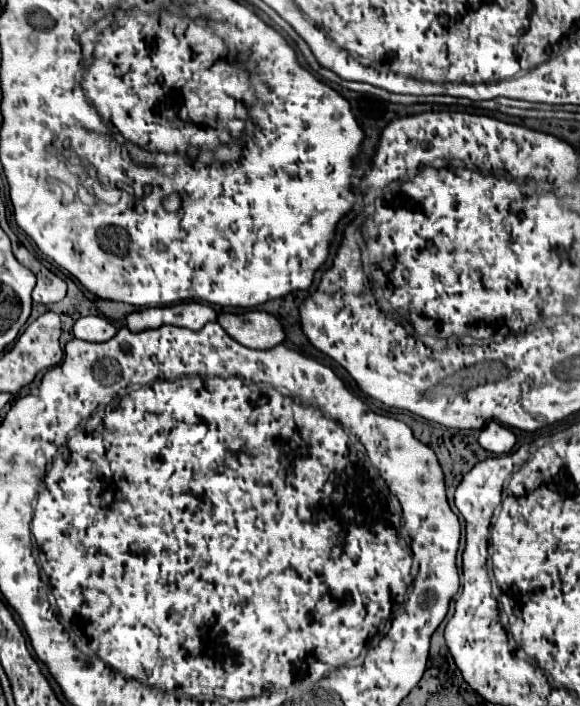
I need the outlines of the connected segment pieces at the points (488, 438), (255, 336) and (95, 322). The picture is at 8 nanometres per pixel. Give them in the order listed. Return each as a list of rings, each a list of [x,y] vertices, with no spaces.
[[[499,422],[485,424],[485,428],[481,428],[477,440],[485,450],[489,450],[493,454],[507,454],[513,450],[513,446],[517,442],[515,434],[507,426],[501,426]]]
[[[249,310],[243,314],[219,314],[217,322],[239,344],[255,350],[267,350],[283,344],[285,332],[275,316],[263,310]]]
[[[85,316],[75,322],[73,334],[87,342],[107,342],[117,334],[117,326],[103,316]]]

